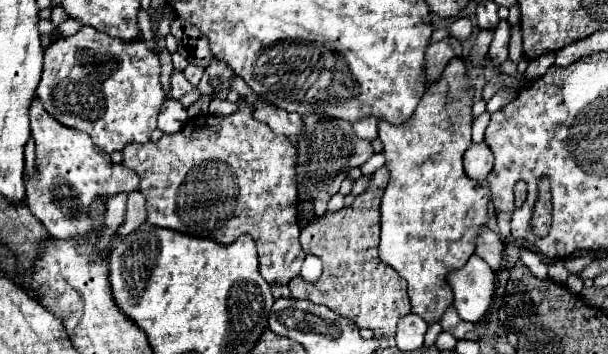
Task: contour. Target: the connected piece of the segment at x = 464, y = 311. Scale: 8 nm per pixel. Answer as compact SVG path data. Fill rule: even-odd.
M473 254L465 266L451 270L447 284L453 292L453 306L463 320L477 322L487 314L493 298L495 276L479 256Z

